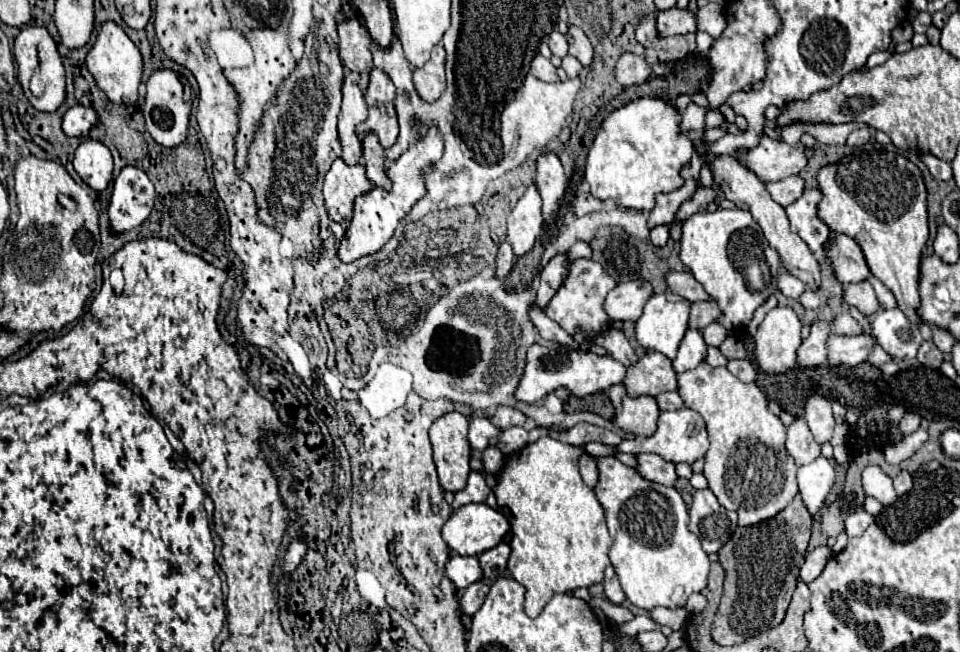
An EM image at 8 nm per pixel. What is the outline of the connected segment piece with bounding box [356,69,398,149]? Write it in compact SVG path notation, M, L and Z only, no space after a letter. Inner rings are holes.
M372 69L370 83L364 93L364 99L368 105L368 119L358 125L356 133L358 133L358 137L362 137L364 133L374 131L384 149L394 145L394 141L398 137L394 93L396 93L396 87L388 79L388 75L380 69Z

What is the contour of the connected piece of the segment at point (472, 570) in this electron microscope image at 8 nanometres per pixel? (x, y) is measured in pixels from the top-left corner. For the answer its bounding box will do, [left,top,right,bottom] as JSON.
[444,553,482,589]

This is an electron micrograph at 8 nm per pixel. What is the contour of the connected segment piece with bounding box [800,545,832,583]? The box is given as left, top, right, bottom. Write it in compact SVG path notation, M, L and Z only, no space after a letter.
M820 545L814 551L810 551L808 557L806 557L806 561L804 561L804 565L800 567L800 579L804 583L814 581L822 573L822 569L824 569L824 565L826 565L826 561L830 557L832 557L832 549L826 547L826 545Z

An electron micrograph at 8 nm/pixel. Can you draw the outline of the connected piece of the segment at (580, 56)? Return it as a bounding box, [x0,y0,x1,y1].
[566,25,592,67]

